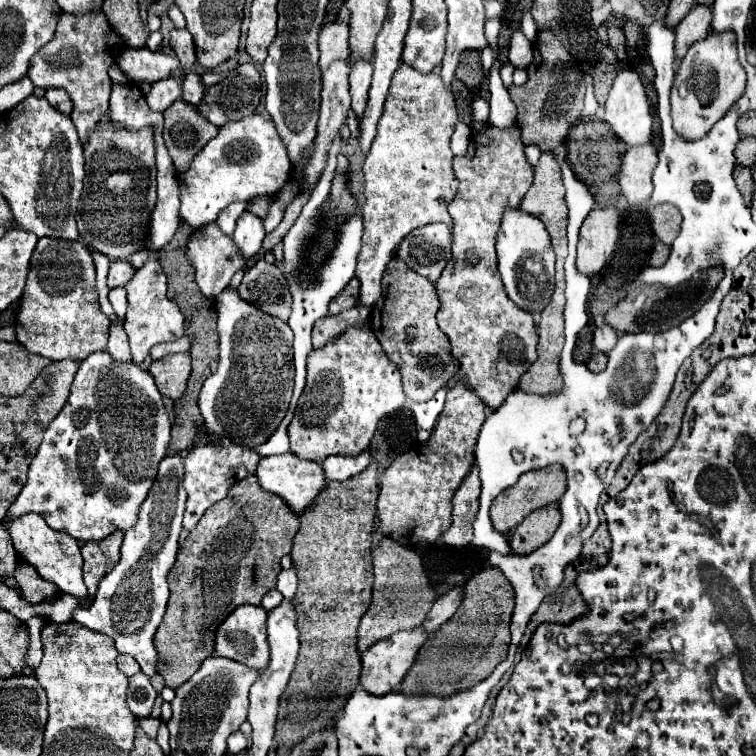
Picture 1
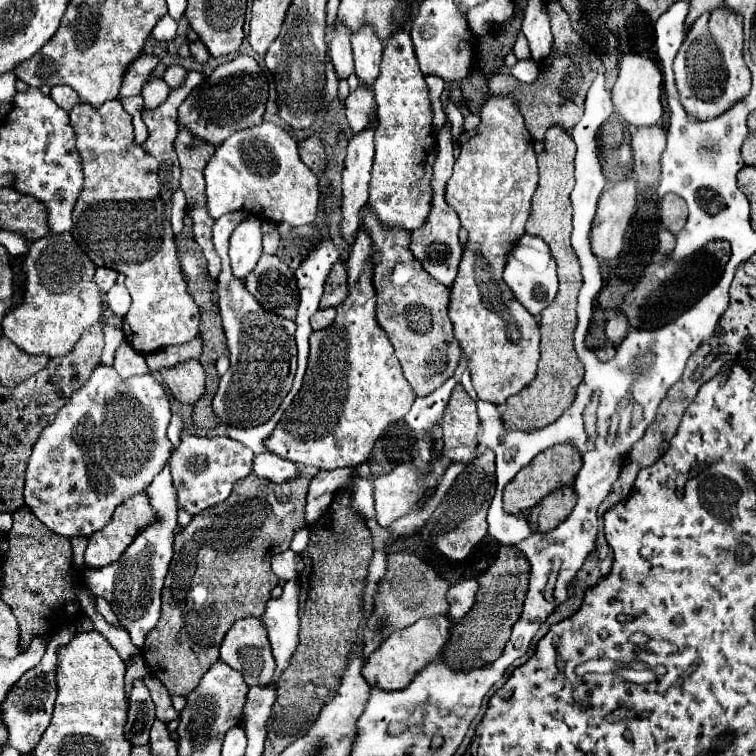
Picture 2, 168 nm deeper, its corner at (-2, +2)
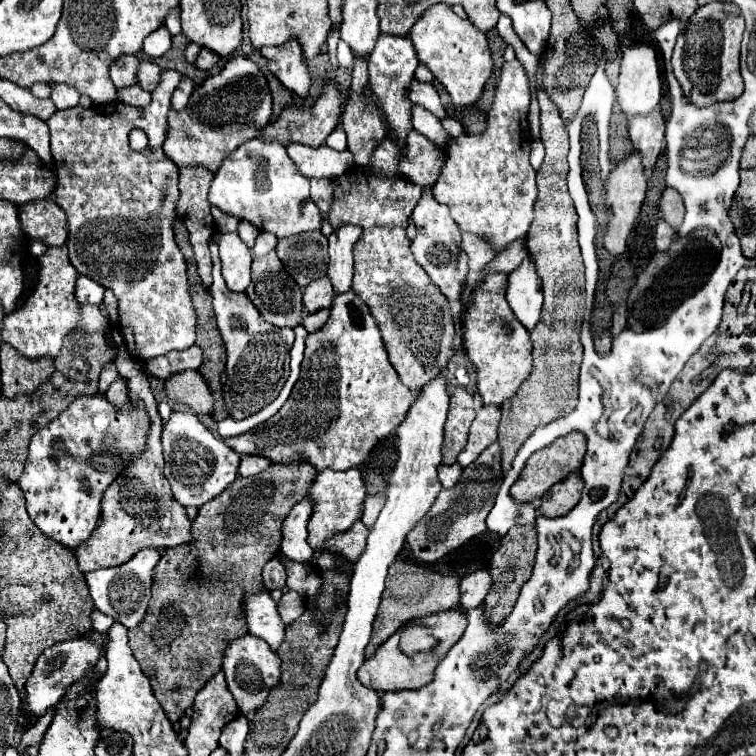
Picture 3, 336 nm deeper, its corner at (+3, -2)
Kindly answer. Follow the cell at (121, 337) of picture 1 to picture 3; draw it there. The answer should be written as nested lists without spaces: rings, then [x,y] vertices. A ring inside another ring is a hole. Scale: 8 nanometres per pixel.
[[[119,375],[117,381],[113,381],[113,383],[109,385],[109,389],[107,389],[107,397],[109,397],[109,401],[115,401],[115,405],[121,405],[121,403],[125,403],[127,395],[129,395],[127,381],[125,381],[125,377]]]

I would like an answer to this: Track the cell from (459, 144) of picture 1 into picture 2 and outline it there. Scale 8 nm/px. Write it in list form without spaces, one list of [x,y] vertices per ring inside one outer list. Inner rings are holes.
[[[448,101],[448,103],[444,105],[444,111],[446,111],[446,117],[448,117],[450,125],[452,125],[452,135],[454,135],[454,139],[458,139],[460,133],[462,133],[462,121],[464,121],[464,117],[462,117],[462,113],[456,109],[456,105],[454,105],[452,101]]]

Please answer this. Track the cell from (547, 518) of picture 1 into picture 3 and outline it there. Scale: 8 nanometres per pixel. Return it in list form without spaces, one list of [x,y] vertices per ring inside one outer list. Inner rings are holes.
[[[573,473],[567,479],[563,479],[561,483],[553,485],[541,497],[541,507],[537,509],[537,513],[543,517],[551,517],[551,519],[567,515],[579,503],[581,485],[583,485],[583,481],[581,481],[579,473]]]

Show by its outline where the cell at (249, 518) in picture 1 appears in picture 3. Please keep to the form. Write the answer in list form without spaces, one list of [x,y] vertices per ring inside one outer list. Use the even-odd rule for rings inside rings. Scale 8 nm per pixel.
[[[273,463],[265,473],[257,477],[237,477],[217,501],[205,503],[193,525],[191,525],[191,541],[163,549],[161,561],[157,563],[153,595],[149,601],[149,609],[145,615],[145,623],[137,629],[129,631],[129,645],[133,649],[135,659],[139,661],[143,673],[147,675],[151,689],[161,703],[165,715],[175,723],[187,707],[193,705],[197,691],[221,669],[223,649],[235,637],[247,633],[243,599],[253,593],[269,591],[263,585],[261,569],[263,565],[281,553],[281,527],[293,505],[297,505],[309,491],[315,481],[317,471],[309,463],[301,465],[281,465]]]

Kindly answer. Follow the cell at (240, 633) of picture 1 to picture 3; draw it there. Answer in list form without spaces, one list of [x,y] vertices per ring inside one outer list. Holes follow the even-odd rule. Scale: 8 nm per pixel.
[[[247,633],[243,637],[229,641],[229,645],[223,653],[223,673],[227,677],[229,691],[233,693],[241,715],[247,715],[247,713],[259,709],[265,703],[269,689],[279,683],[281,661],[279,661],[277,653],[271,653],[271,649],[269,649],[269,645],[265,645],[265,641]]]

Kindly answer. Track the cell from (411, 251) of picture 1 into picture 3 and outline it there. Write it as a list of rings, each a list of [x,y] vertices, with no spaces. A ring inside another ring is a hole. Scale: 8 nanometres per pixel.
[[[425,185],[421,199],[417,203],[417,207],[413,209],[411,215],[417,235],[411,241],[411,251],[417,259],[417,263],[425,269],[425,273],[431,277],[431,281],[441,289],[441,293],[449,299],[449,301],[457,301],[463,289],[463,281],[469,273],[469,265],[467,265],[467,257],[461,251],[459,243],[461,243],[461,231],[457,227],[457,223],[449,217],[449,207],[439,203],[433,197],[433,185]]]

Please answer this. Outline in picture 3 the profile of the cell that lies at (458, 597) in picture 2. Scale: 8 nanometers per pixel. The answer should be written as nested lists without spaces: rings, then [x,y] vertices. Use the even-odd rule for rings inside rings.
[[[485,569],[467,575],[461,581],[459,609],[463,609],[467,613],[469,609],[475,609],[477,605],[481,605],[485,595],[487,595],[487,591],[489,591],[489,587],[491,587],[491,577],[489,577],[489,573]]]

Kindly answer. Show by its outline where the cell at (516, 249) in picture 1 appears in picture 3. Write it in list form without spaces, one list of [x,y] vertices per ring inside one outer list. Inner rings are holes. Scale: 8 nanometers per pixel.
[[[531,257],[523,259],[521,265],[509,273],[507,301],[515,317],[531,331],[539,321],[539,313],[543,305],[541,279],[537,277],[537,265]]]

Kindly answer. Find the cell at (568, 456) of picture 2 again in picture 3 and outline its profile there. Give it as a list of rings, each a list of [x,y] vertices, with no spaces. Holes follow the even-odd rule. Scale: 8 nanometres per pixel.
[[[569,433],[565,437],[559,437],[555,443],[551,443],[549,447],[533,453],[527,459],[527,463],[525,463],[519,479],[513,483],[513,487],[509,491],[511,499],[515,499],[517,503],[531,503],[531,501],[539,499],[555,483],[563,481],[569,473],[575,473],[581,467],[583,455],[585,455],[585,437],[581,433]]]

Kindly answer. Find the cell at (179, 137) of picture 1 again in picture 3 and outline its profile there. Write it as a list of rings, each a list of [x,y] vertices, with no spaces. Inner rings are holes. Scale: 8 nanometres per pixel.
[[[193,165],[193,167],[179,167],[179,191],[181,197],[177,201],[177,217],[187,225],[189,229],[189,243],[193,245],[195,251],[195,261],[197,261],[197,271],[201,275],[203,285],[209,289],[211,287],[211,257],[209,257],[209,237],[217,231],[215,229],[215,221],[211,217],[211,205],[207,201],[207,193],[209,193],[209,185],[211,185],[213,173],[201,165]]]

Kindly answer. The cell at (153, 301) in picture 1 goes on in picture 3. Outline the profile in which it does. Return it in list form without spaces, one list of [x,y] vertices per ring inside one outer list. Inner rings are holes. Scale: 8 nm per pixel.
[[[163,71],[161,75],[161,85],[157,85],[157,89],[153,91],[153,101],[143,107],[143,109],[137,109],[137,107],[127,107],[123,105],[121,101],[117,103],[109,103],[109,105],[93,105],[93,107],[73,107],[73,109],[65,109],[65,111],[55,111],[53,117],[47,121],[49,125],[49,131],[51,131],[51,153],[53,153],[53,159],[55,159],[55,169],[57,169],[57,205],[61,205],[61,209],[65,211],[67,215],[67,229],[69,229],[69,239],[67,239],[67,247],[69,247],[69,257],[71,257],[71,263],[73,267],[81,273],[81,275],[87,275],[91,279],[95,279],[97,283],[101,283],[103,287],[111,289],[119,301],[119,331],[123,335],[123,345],[125,349],[129,351],[129,355],[137,361],[149,361],[153,357],[159,357],[159,355],[165,355],[169,351],[183,351],[183,349],[189,349],[193,343],[195,343],[195,325],[197,325],[197,315],[195,315],[195,309],[191,305],[191,297],[189,297],[189,281],[187,281],[187,263],[177,247],[177,243],[173,241],[173,219],[175,219],[175,203],[179,199],[179,189],[177,189],[177,165],[165,155],[163,151],[163,141],[167,137],[167,115],[171,111],[171,97],[173,97],[173,91],[177,89],[177,85],[181,83],[183,75],[179,71]],[[133,127],[139,127],[147,133],[149,137],[149,145],[145,149],[145,153],[135,153],[129,145],[127,145],[127,131],[131,131]]]

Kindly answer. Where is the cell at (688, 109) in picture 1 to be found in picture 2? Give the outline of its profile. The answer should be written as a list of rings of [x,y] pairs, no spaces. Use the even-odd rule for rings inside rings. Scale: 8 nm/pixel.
[[[718,7],[712,13],[700,15],[694,25],[688,29],[688,35],[676,55],[674,61],[674,75],[676,75],[676,87],[680,93],[680,101],[688,115],[694,119],[706,121],[712,117],[718,117],[726,109],[730,109],[734,103],[744,99],[750,91],[750,71],[742,57],[742,17],[738,13],[730,13],[730,9]]]

